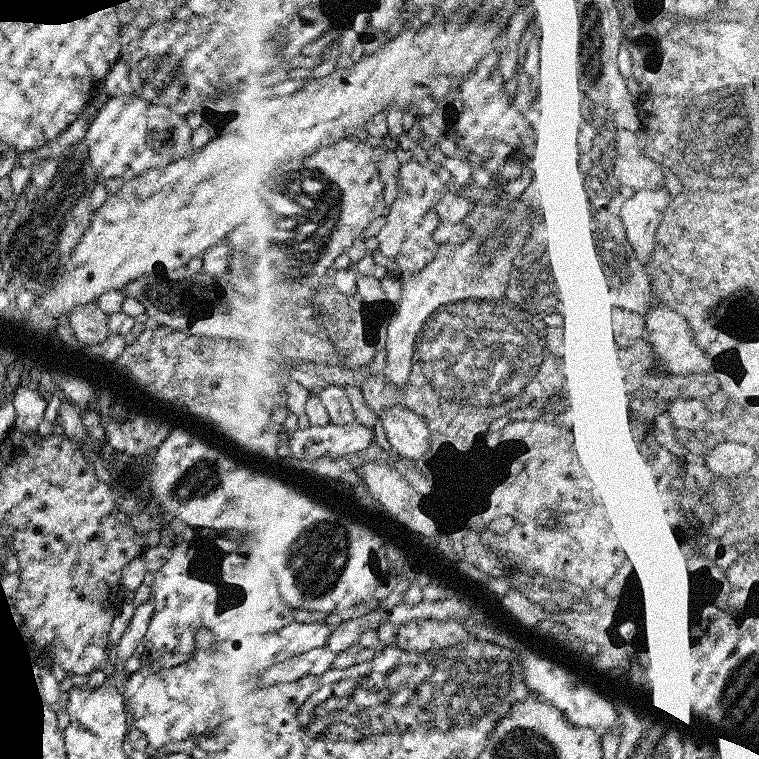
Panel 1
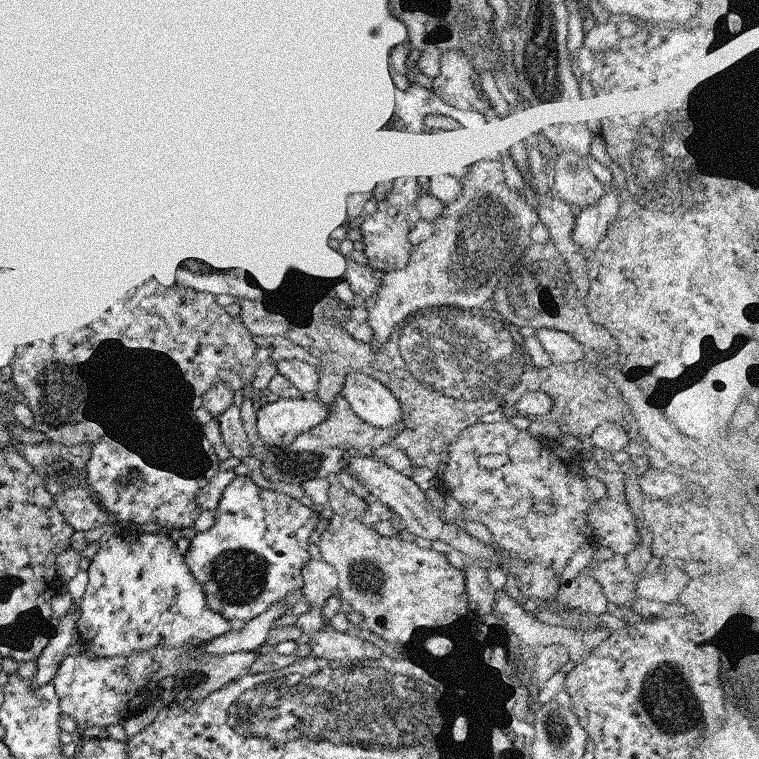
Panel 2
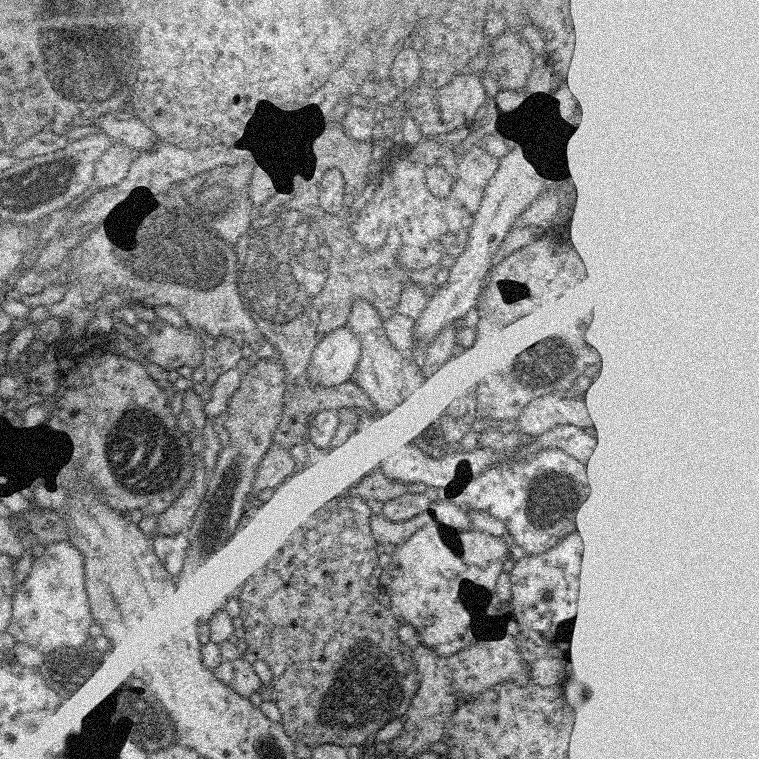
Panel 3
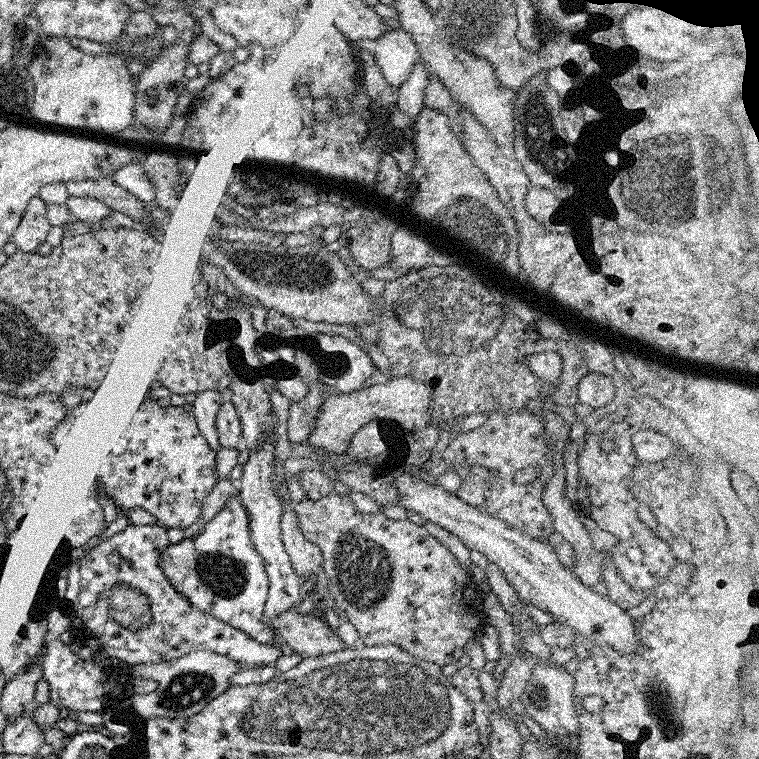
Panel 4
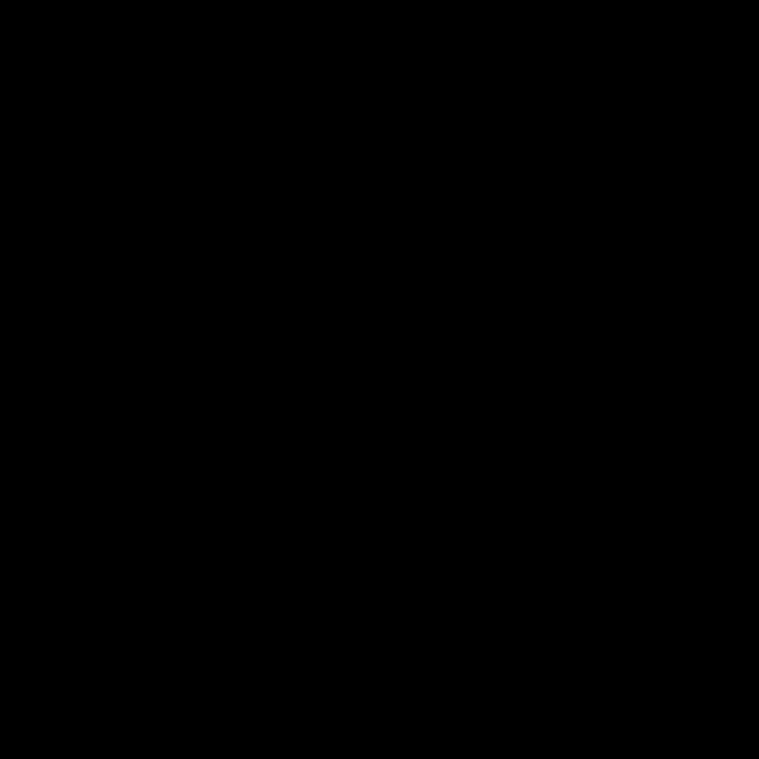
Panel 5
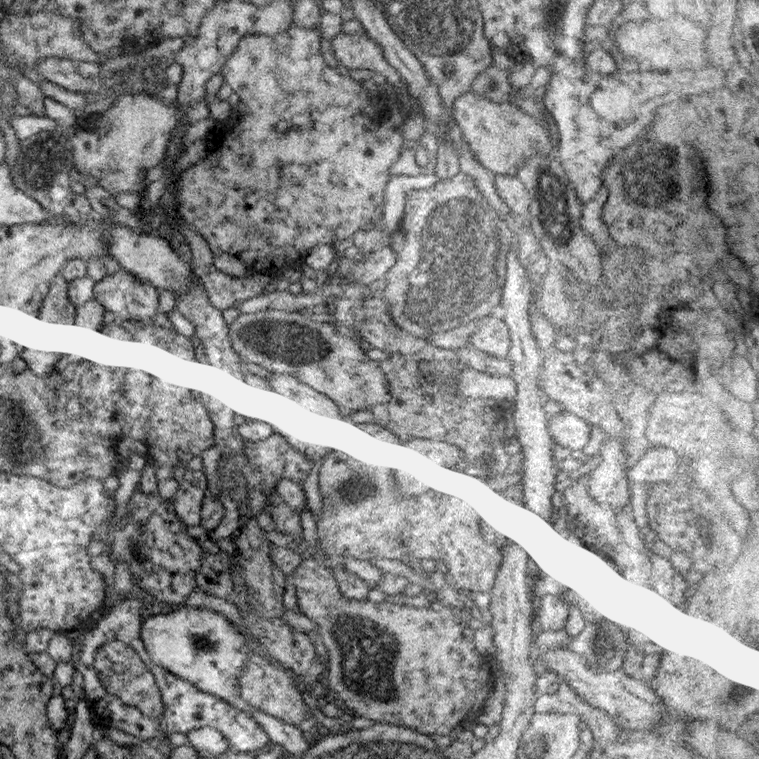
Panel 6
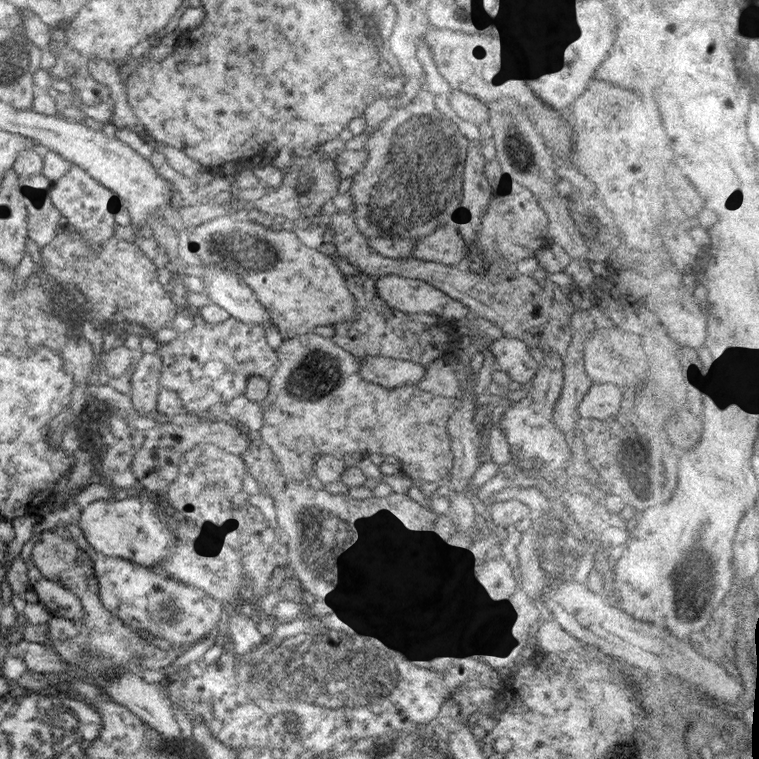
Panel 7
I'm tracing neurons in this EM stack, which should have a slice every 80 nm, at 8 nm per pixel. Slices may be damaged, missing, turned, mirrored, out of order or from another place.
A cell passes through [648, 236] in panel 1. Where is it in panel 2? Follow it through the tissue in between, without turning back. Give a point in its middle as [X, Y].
[589, 227]

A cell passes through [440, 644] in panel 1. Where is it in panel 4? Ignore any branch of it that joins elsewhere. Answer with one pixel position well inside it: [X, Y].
[308, 636]

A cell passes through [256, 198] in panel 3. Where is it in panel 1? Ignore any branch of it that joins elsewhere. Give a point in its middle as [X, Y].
[626, 328]

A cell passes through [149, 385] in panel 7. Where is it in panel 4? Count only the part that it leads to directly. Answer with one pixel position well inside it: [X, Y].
[205, 405]

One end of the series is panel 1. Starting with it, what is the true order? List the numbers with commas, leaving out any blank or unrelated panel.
1, 2, 3, 4, 6, 7

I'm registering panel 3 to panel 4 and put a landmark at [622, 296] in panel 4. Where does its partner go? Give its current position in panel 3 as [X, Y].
[199, 95]

